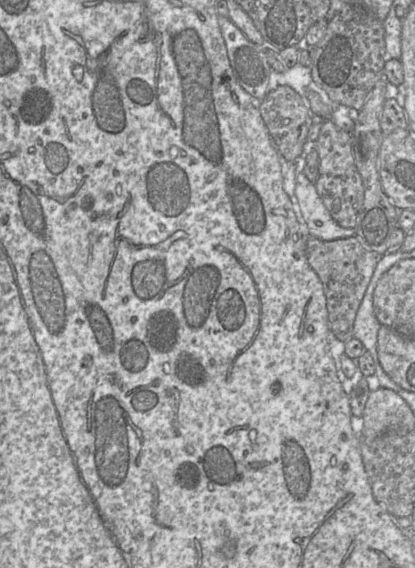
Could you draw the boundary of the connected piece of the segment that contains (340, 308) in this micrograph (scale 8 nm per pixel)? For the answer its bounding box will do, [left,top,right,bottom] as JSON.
[306,236,383,343]

